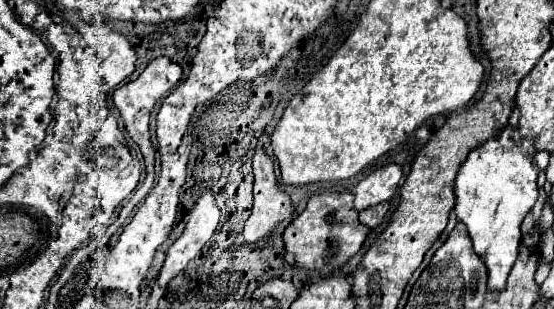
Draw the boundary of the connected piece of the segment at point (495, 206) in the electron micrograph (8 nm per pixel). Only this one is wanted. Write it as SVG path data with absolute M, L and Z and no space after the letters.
M506 127L500 135L476 147L462 163L456 177L456 207L458 221L466 225L474 253L488 267L488 291L502 291L508 273L518 259L520 227L524 217L536 203L538 171L532 165L534 143L524 139L516 129Z

